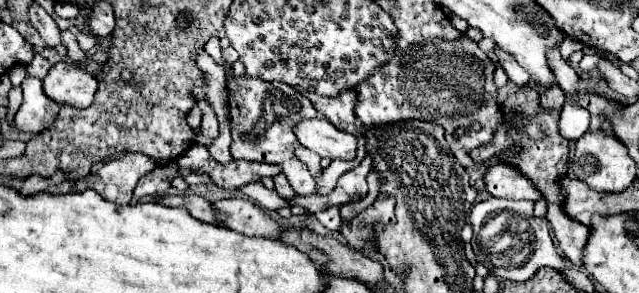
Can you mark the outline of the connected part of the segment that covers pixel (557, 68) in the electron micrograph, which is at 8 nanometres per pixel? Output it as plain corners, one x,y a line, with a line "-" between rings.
550,49
548,51
548,63
552,67
552,73
556,75
556,83
570,93
578,93
578,83
580,83
580,77
576,75
576,71
562,59
560,51
558,49

